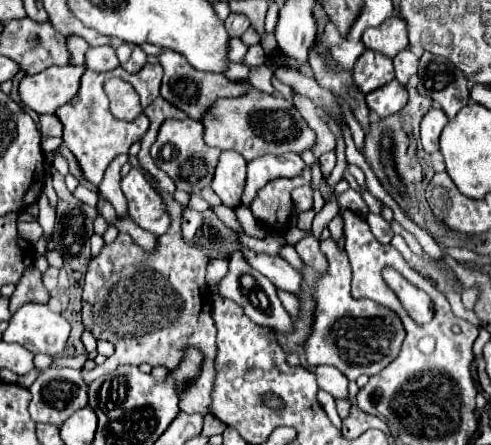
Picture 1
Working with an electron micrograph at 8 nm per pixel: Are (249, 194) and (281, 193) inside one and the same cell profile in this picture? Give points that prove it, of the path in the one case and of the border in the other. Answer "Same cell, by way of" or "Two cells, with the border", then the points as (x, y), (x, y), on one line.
Two cells, with the border (250, 205), (251, 200), (255, 198), (257, 192), (263, 186), (266, 186), (266, 183), (272, 182), (277, 178), (294, 178), (301, 175), (306, 167)

